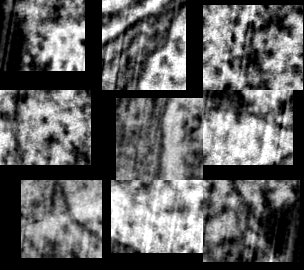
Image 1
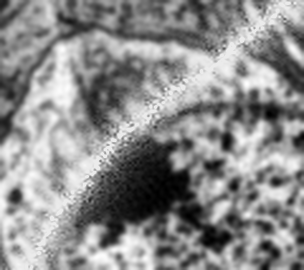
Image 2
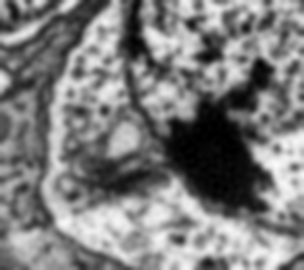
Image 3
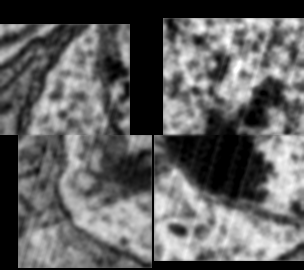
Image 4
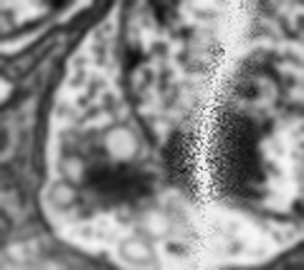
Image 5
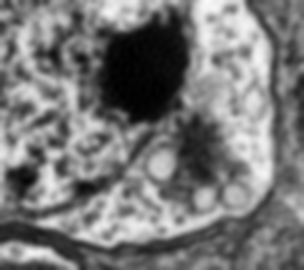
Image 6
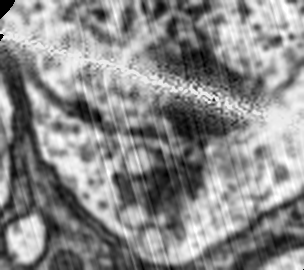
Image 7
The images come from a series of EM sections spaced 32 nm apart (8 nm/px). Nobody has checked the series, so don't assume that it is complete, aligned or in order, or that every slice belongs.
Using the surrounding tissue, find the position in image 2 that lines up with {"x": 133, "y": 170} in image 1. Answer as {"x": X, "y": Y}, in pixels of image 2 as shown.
{"x": 123, "y": 9}

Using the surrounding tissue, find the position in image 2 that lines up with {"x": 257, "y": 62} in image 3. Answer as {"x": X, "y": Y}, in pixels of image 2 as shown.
{"x": 227, "y": 234}

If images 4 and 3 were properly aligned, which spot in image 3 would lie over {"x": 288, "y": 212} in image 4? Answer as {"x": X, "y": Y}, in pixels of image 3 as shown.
{"x": 287, "y": 221}

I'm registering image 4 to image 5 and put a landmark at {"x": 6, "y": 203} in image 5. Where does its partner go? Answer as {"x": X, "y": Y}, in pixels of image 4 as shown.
{"x": 26, "y": 190}

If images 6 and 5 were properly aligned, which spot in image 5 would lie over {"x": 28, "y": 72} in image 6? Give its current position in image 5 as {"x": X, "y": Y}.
{"x": 260, "y": 37}

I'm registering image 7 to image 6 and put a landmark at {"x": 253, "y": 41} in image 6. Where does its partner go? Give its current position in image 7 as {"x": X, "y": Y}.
{"x": 294, "y": 176}

